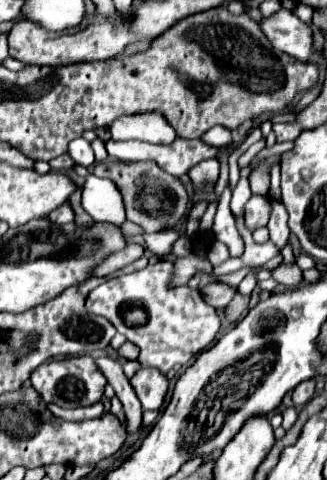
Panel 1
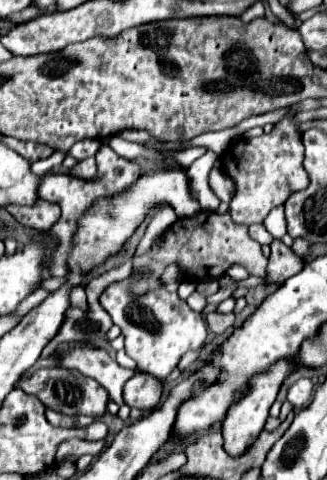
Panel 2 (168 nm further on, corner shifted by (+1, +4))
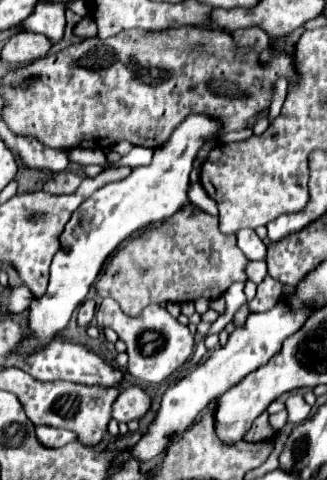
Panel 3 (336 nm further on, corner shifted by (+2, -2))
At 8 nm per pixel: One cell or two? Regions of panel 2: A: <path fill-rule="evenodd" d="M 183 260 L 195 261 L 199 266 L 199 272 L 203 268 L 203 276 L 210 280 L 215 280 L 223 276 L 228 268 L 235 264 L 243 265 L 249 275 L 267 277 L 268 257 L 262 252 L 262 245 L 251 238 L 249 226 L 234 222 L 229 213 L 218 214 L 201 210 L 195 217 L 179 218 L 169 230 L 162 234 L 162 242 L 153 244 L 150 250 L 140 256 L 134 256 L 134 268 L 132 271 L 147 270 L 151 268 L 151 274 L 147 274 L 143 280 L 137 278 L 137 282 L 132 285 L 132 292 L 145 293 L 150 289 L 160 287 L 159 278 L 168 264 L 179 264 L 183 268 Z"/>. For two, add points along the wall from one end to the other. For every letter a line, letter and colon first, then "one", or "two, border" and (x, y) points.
A: one

